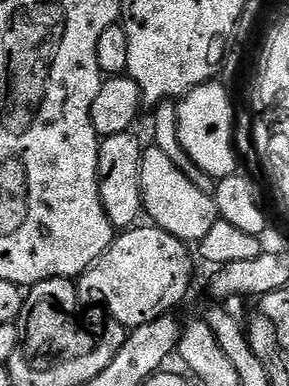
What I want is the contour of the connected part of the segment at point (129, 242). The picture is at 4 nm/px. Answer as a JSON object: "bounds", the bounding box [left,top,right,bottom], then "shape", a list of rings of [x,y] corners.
{"bounds":[76,227,195,330],"shape":[[[131,227],[125,231],[119,232],[115,236],[114,241],[106,248],[106,253],[101,257],[100,260],[95,261],[81,277],[77,278],[76,284],[78,287],[78,298],[86,307],[102,307],[104,306],[105,312],[109,313],[110,316],[115,317],[121,325],[125,325],[127,330],[135,329],[140,327],[144,323],[152,323],[157,319],[157,317],[167,316],[174,308],[181,303],[186,297],[186,292],[190,289],[190,280],[194,277],[194,261],[195,258],[192,256],[190,258],[190,253],[188,250],[187,242],[176,239],[168,231],[159,229],[157,227],[149,227],[150,229],[142,229],[143,227]]]}

